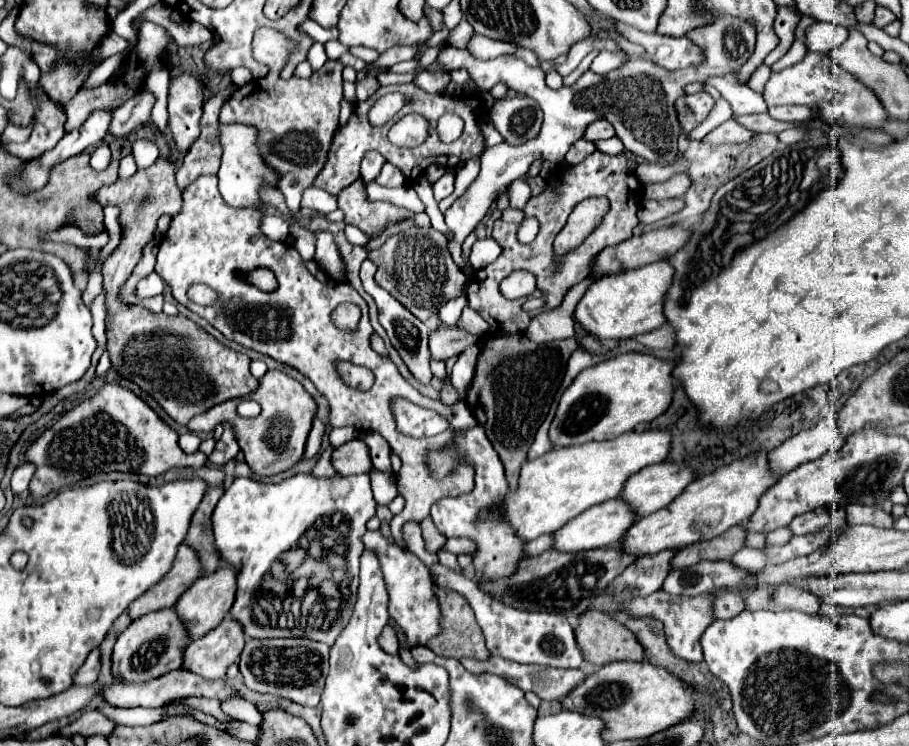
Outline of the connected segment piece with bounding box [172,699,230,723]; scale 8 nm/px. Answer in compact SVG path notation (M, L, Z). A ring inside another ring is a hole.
M180 699L180 703L172 703L172 705L188 705L188 707L204 711L204 713L208 713L208 715L212 715L212 717L224 721L224 723L230 721L230 717L220 711L216 699Z

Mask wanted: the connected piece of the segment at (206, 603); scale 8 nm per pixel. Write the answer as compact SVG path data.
M222 565L212 575L200 577L192 587L188 587L182 593L182 597L174 605L174 611L178 613L180 621L186 625L186 633L190 639L200 639L210 629L220 625L220 621L226 617L228 609L234 603L234 591L236 591L236 571L228 565Z

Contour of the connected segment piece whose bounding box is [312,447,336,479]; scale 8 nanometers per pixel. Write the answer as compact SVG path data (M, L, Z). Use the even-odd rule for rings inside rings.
M328 447L322 455L320 455L320 459L318 459L318 463L314 465L314 469L312 469L312 475L316 475L318 479L320 477L332 477L332 475L336 475L336 471L332 469L332 465L330 465L330 455L332 455L332 447Z

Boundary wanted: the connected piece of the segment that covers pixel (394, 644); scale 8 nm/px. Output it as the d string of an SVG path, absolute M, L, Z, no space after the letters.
M384 627L378 643L380 643L380 647L382 647L386 653L398 653L398 637L396 637L396 633L392 631L392 627Z

